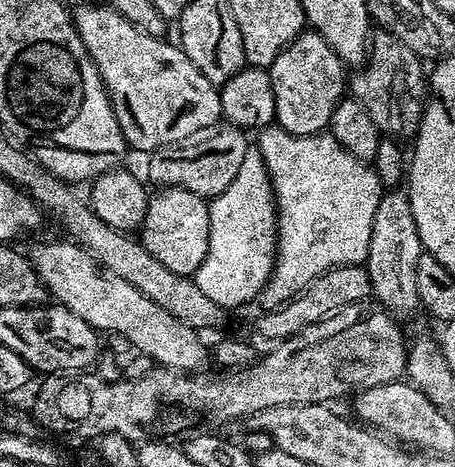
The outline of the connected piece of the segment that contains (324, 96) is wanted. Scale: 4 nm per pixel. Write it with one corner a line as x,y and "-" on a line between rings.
306,30
287,45
268,67
272,93
275,94
277,127
297,136
311,136
329,125
332,110
344,96
347,73
342,60
318,32

